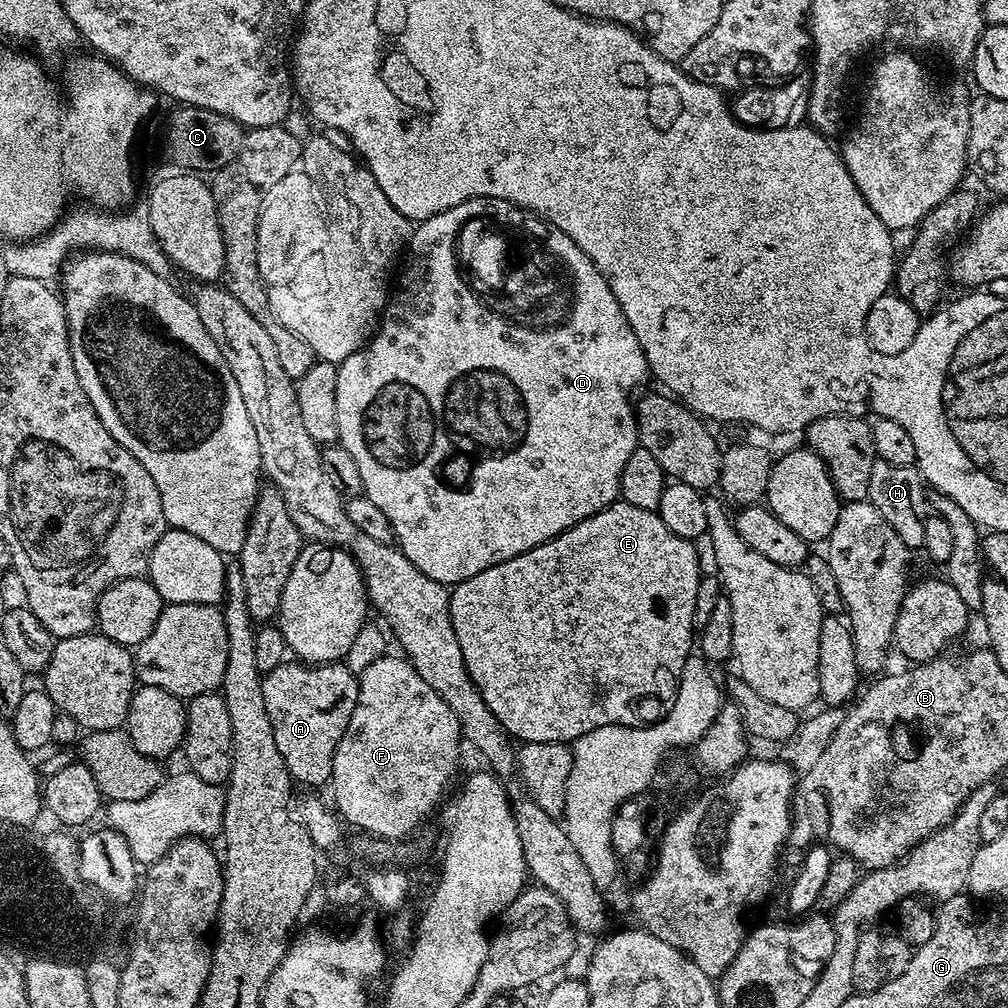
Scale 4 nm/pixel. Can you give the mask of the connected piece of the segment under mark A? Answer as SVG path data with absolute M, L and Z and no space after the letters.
M285 662L263 677L262 698L266 702L266 714L270 714L270 726L274 726L274 743L278 745L282 762L286 762L286 770L297 785L327 785L331 781L334 754L346 734L346 726L350 726L359 693L360 681L357 673L351 672L344 662L311 666L300 662Z

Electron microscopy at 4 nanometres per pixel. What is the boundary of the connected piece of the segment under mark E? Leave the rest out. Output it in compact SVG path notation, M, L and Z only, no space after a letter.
M617 502L578 522L573 528L567 528L554 539L520 552L514 558L498 566L490 566L490 570L482 570L482 574L474 574L474 578L466 578L466 582L455 585L450 592L450 618L454 622L454 634L458 634L458 646L462 646L462 658L466 658L466 670L470 670L474 686L478 686L482 698L486 698L486 706L490 706L494 718L498 718L509 737L525 744L554 742L571 745L578 738L590 734L590 730L598 730L602 726L621 724L627 728L639 728L664 719L674 706L680 675L684 673L688 657L694 652L695 599L701 577L693 541L670 534L659 511Z

